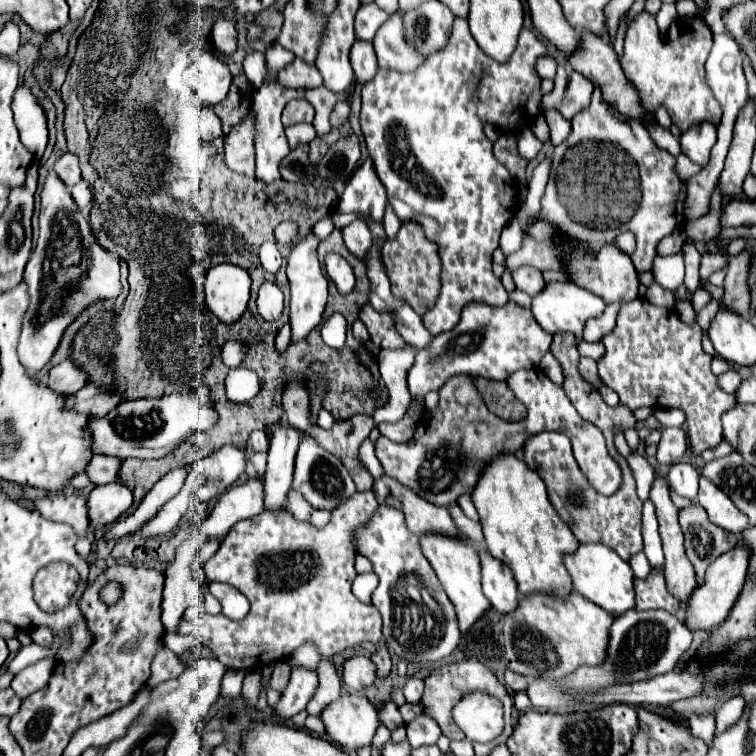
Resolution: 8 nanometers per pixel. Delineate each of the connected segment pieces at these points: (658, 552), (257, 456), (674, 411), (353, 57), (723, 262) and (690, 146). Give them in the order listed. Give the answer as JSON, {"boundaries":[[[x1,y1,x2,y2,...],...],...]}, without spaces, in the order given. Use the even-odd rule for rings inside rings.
{"boundaries":[[[651,500,643,502,643,540,645,540,645,556,649,560,651,570,659,570,665,564,663,550,661,550,661,536,659,536,659,524,655,509]],[[268,451,262,453,254,453,251,458,252,466,259,478,262,478,265,473,267,466,267,454]],[[659,408,655,416,661,420,661,424,667,426,681,426,685,422,685,412,679,408]],[[363,40,353,42,353,48,349,52,349,62,351,62,355,76,359,78,359,84,365,84,367,80,371,80,379,68,373,44,363,42]],[[703,254,701,258,701,278,707,278,711,272,721,270,727,266,727,256,725,254]],[[701,122,697,128,691,126,681,134,681,150,693,162,705,166,709,162,709,152,717,142,717,126,713,122]]]}

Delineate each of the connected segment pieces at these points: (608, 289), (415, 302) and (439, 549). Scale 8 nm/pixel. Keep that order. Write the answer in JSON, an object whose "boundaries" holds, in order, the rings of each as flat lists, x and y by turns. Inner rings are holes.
{"boundaries":[[[607,244,599,250,597,256,591,256,587,250,569,250,565,268,575,284,581,284,583,288,595,292,605,300,605,304,625,304,629,300,639,298,639,280,637,280,637,270,633,268,631,258,615,248,613,244]],[[407,222,400,227,395,240,387,240,383,244,381,256,383,256,385,268,387,268,393,296,405,300,407,304,413,306,413,310,417,314,423,316,427,312,427,308,435,304,439,288,441,288,441,282,439,282,441,260,437,256,435,243,426,238,423,228,419,224]],[[423,534,421,536,421,548,425,558,431,562,443,590,447,592,449,600,455,606,457,620,459,620,459,630,461,634,467,634,469,628,479,622,487,610,491,608,489,600,481,592,481,560,477,556,477,550,473,544,469,544,465,538,449,538,449,536,435,536,435,534]]]}

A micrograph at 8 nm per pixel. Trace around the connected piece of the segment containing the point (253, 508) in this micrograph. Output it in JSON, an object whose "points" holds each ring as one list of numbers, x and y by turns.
{"points":[[251,476,243,486,229,488,215,504,211,516,201,524,201,534,205,538,223,538,233,524,263,510,263,496,263,482,255,476]]}

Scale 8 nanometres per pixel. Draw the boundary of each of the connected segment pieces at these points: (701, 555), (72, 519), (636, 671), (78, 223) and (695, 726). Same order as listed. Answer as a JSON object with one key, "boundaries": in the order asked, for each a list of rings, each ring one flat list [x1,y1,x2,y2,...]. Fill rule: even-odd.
{"boundaries":[[[691,504,679,512,679,522,685,534,685,550,695,566,699,584,705,582,707,566,719,558,723,552,729,552,737,544,737,536,717,528,705,516,705,510,699,504]],[[53,494,47,498,33,500,35,510,55,522,65,522,75,528,77,534,89,530,89,516,85,498,73,496,73,494]],[[629,610,623,616,615,618,611,626,611,640,607,648,607,660,601,666,581,666,573,674,561,680,535,680,529,684,527,694,535,708,541,710,563,710,575,702,561,692,561,688,573,688,575,692,595,692,613,684,627,684,637,680,647,680,657,674,665,674,677,666,681,656,689,650,693,632,685,628,683,620,675,614,663,610,637,612]],[[49,172,41,192,39,224,41,236,23,274,29,294,29,308,23,318,23,330,17,346,21,366,31,372,41,370,49,362,63,336,63,330,71,324,71,320,75,320,77,314,83,312,87,304,95,302,97,298,115,300,121,290,119,262,97,244,87,218,81,216,71,194,67,192,67,186,55,172],[61,212,67,216,67,228,63,228,57,220]],[[705,714,705,716,691,716,689,720,689,732,693,738,703,740,705,744,711,744,711,736,715,730,715,714]]]}

